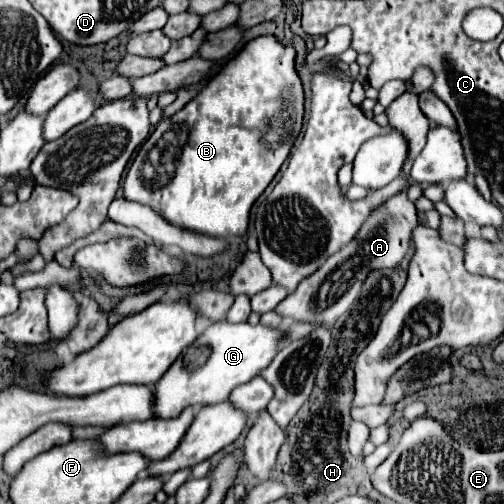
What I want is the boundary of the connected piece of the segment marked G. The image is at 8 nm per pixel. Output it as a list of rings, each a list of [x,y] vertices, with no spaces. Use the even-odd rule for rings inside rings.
[[[248,322],[242,324],[210,324],[198,338],[196,344],[190,344],[172,368],[158,380],[156,386],[152,386],[152,392],[156,392],[156,416],[172,418],[180,416],[180,412],[188,406],[208,406],[226,402],[230,392],[258,376],[260,370],[264,370],[276,352],[282,348],[282,330],[266,328],[262,324],[250,326]],[[212,346],[212,354],[210,354]]]

